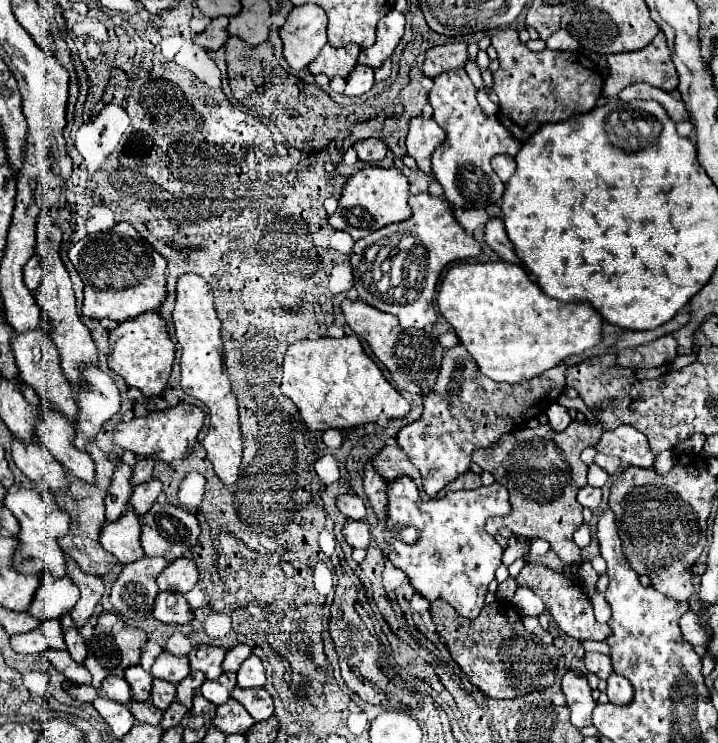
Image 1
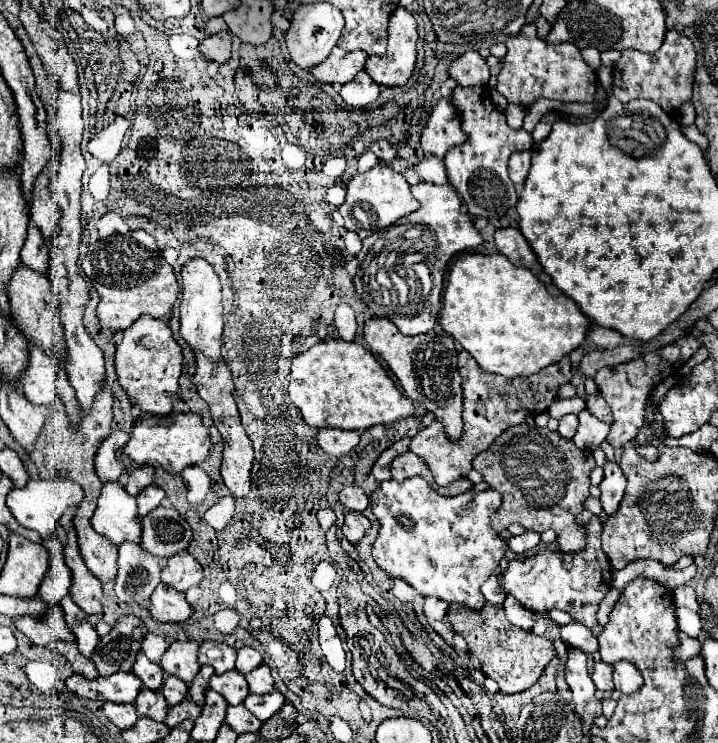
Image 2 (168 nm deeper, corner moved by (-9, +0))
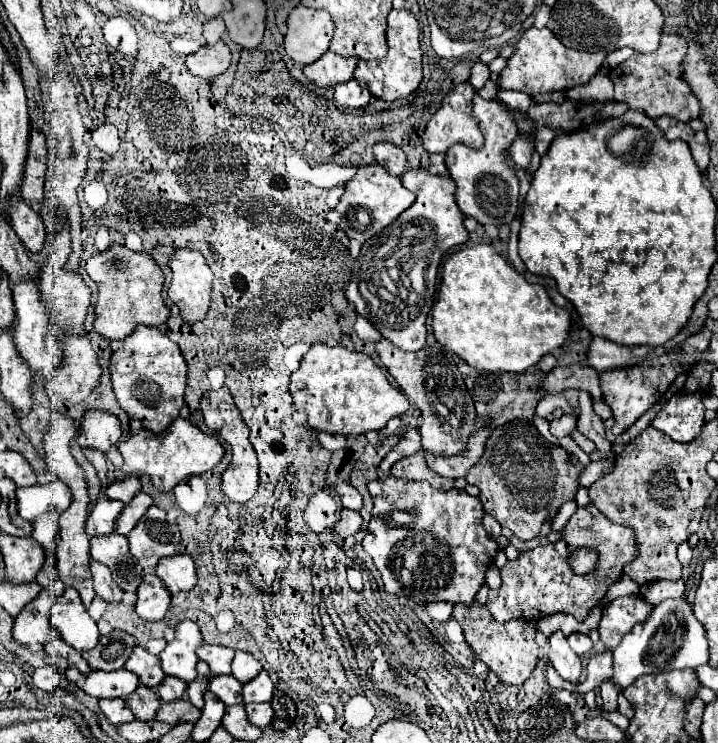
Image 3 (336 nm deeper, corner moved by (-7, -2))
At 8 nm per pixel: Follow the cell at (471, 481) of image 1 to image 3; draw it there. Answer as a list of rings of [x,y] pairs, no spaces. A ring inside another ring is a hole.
[[[417,452],[413,456],[407,456],[407,458],[401,458],[399,462],[393,464],[391,468],[391,474],[395,478],[405,478],[405,480],[427,480],[433,488],[441,490],[443,488],[443,482],[447,482],[445,488],[451,488],[453,486],[453,480],[445,480],[441,478],[439,474],[435,474],[427,462],[425,462],[425,456],[423,452]]]

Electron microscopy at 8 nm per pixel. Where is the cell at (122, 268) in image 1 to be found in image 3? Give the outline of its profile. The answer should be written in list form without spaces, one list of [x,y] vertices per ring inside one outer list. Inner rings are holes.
[[[111,246],[107,252],[91,256],[85,272],[97,284],[95,304],[95,332],[107,340],[125,340],[135,326],[161,326],[169,318],[169,308],[161,298],[163,272],[155,260],[145,252],[131,252],[125,246]]]

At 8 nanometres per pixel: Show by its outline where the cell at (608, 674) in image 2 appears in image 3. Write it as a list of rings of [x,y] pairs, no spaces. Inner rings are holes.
[[[611,682],[601,684],[601,698],[603,698],[603,710],[617,712],[617,688]]]

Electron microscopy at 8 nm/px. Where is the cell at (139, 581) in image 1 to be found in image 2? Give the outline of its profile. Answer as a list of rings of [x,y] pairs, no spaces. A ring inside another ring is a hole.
[[[119,544],[119,574],[115,584],[117,598],[125,604],[137,602],[147,608],[149,596],[161,582],[163,568],[165,560],[145,552],[139,544]]]

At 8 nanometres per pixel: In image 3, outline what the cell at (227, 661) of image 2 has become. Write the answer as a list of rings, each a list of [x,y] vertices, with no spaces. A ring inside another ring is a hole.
[[[201,646],[197,650],[199,660],[207,662],[213,674],[231,674],[231,660],[233,660],[233,650],[225,646]]]

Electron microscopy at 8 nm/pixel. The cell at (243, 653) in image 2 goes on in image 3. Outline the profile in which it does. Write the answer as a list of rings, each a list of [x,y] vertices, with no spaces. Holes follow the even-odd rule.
[[[235,652],[235,658],[233,658],[233,676],[239,680],[239,682],[249,682],[253,680],[257,674],[261,672],[261,664],[249,654],[249,652]]]

